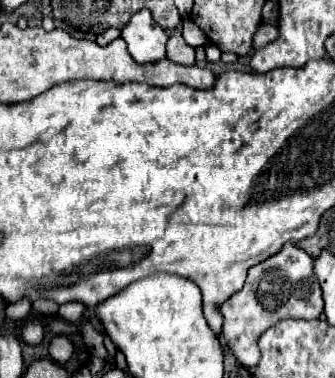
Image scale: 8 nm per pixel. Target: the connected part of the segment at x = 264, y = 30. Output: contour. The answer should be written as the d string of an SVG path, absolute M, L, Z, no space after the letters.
M262 24L253 38L253 48L257 49L274 41L278 37L278 28L270 24Z

